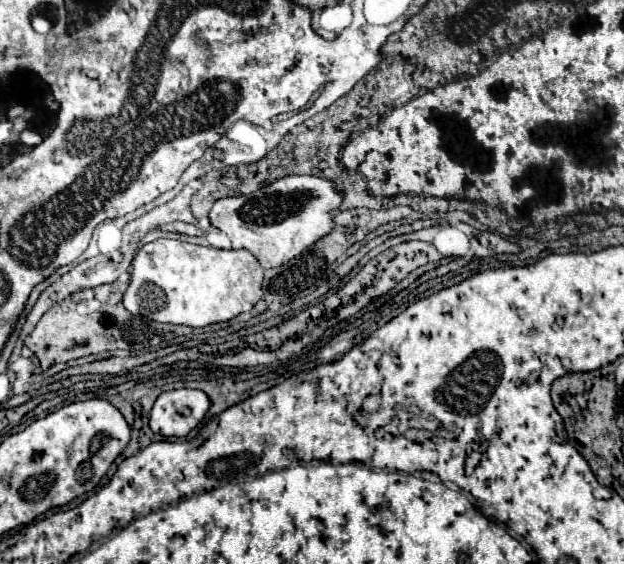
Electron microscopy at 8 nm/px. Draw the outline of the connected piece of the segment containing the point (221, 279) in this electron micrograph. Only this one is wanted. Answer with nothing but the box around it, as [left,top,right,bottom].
[124,238,262,328]

